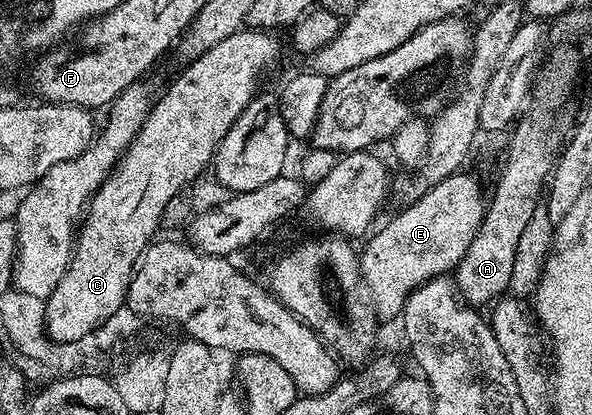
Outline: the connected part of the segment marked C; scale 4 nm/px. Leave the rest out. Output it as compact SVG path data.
M242 29L231 33L231 37L227 37L227 41L219 41L219 45L207 49L207 53L203 53L203 57L199 57L195 61L184 64L180 69L181 76L166 89L162 95L149 108L149 115L137 136L131 141L128 149L121 154L117 161L117 166L103 181L103 185L95 192L93 198L89 201L89 206L85 208L83 220L79 225L79 230L75 236L73 244L73 256L69 262L67 273L63 273L63 281L59 281L59 285L49 294L49 298L45 302L45 333L57 343L77 342L91 334L97 327L103 326L104 322L111 317L112 314L126 306L129 297L129 282L133 276L137 260L141 254L145 252L146 247L154 242L155 236L158 234L161 218L163 217L163 209L167 205L167 201L171 201L171 197L175 197L175 193L186 190L190 185L196 184L198 180L206 174L207 168L213 162L213 155L219 149L219 145L223 141L223 137L227 137L227 133L231 129L231 125L235 125L235 121L239 117L239 113L243 113L243 109L247 109L247 105L252 101L254 95L258 94L257 78L260 77L264 67L269 66L277 59L277 54L281 51L281 43L276 39L276 34L259 31L256 29Z

